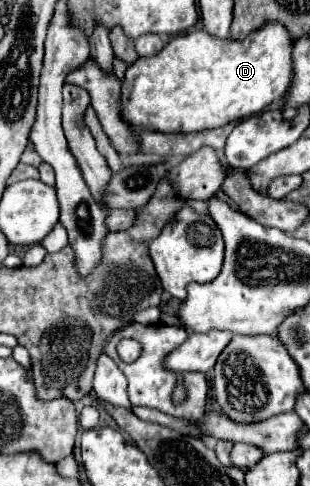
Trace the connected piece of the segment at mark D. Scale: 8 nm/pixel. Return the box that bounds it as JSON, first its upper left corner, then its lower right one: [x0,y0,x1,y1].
[121,22,293,134]

